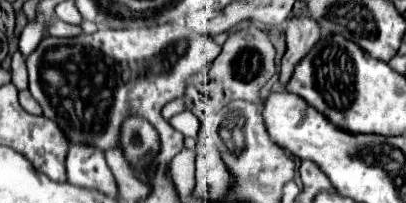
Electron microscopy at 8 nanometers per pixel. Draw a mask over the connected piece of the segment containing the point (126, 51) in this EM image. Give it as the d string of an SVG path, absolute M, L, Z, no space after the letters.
M164 23L156 27L138 27L138 29L98 29L92 35L78 35L70 39L46 37L40 41L38 49L30 53L28 75L30 75L30 93L44 109L44 115L54 119L58 127L66 133L70 143L94 145L102 151L108 151L114 145L120 145L120 125L126 115L138 113L148 119L160 133L162 149L156 157L156 167L168 171L168 165L176 153L184 149L184 135L178 133L168 121L162 119L162 107L180 97L184 91L184 79L200 73L208 63L216 59L220 47L208 35L198 35L186 31L176 23Z

